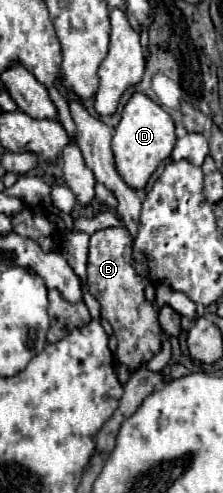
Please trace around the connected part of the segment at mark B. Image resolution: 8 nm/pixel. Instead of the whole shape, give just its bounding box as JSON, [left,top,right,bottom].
[88,226,162,372]

